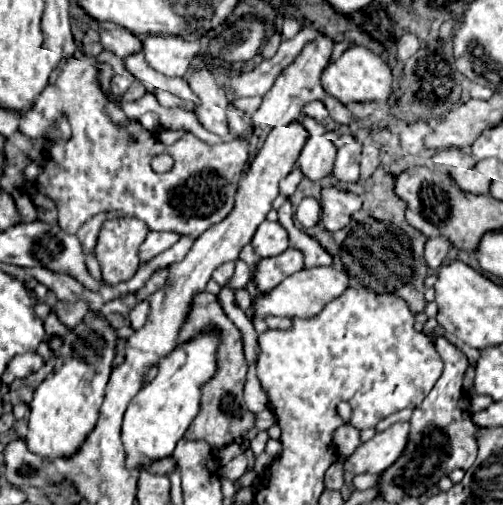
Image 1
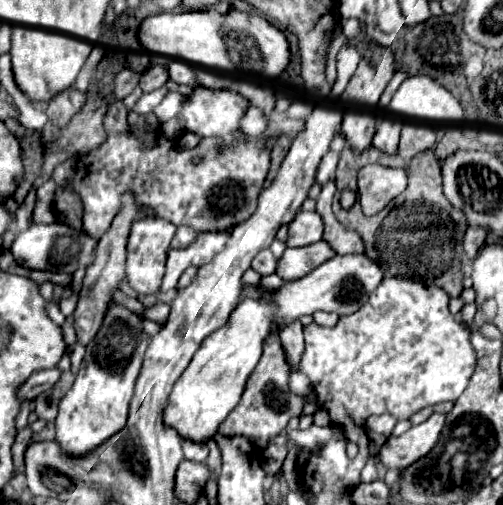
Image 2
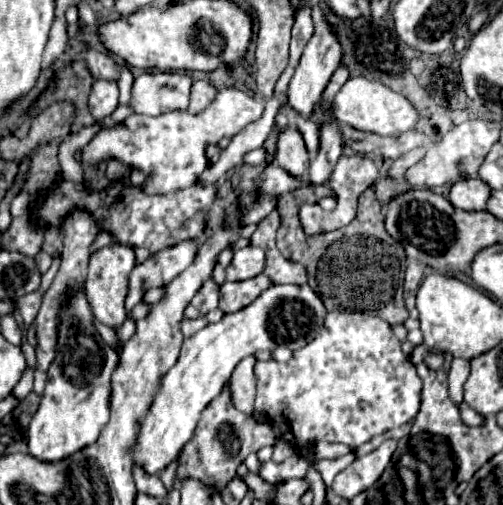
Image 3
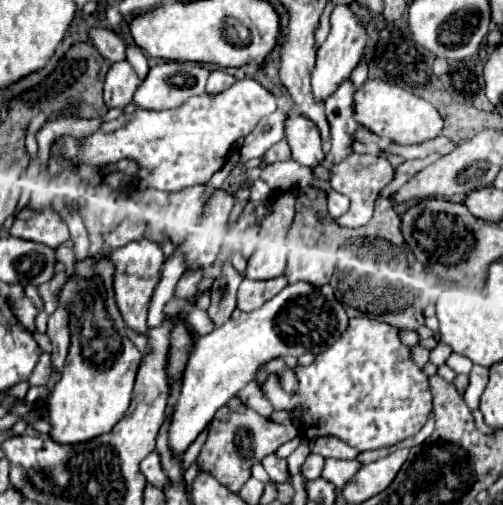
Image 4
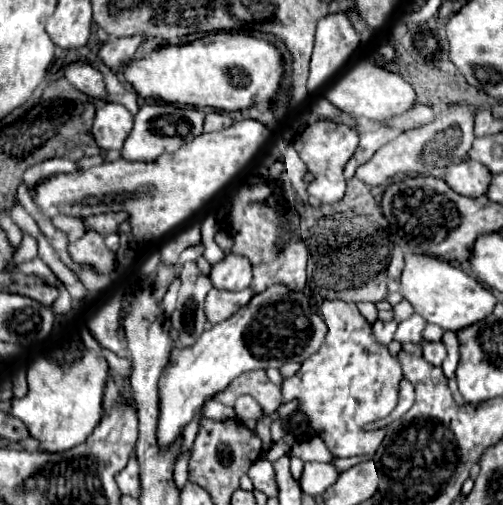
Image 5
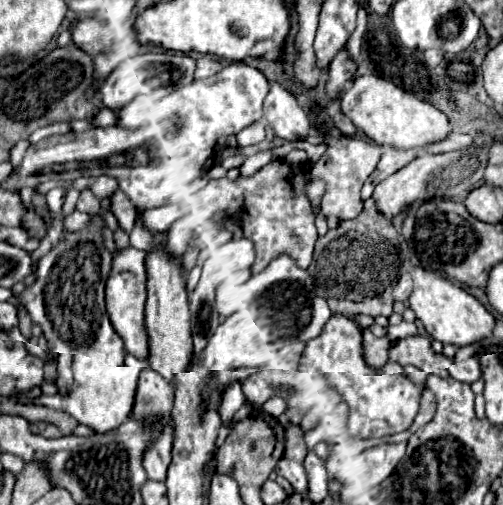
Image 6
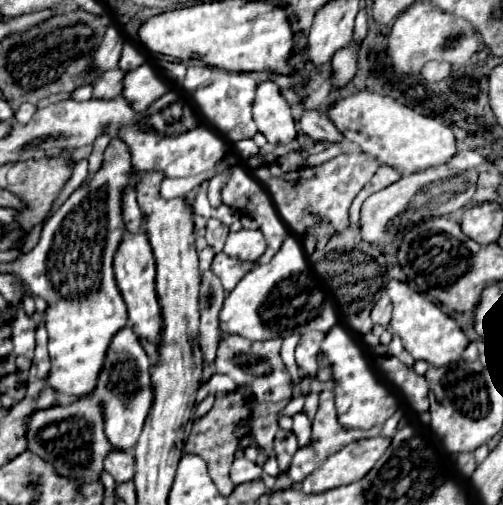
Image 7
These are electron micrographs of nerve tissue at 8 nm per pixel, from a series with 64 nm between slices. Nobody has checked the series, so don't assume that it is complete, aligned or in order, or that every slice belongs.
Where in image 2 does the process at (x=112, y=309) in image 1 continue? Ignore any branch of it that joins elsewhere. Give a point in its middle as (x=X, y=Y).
(x=159, y=313)

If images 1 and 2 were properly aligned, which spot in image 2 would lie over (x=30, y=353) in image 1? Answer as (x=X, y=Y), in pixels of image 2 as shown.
(x=54, y=364)

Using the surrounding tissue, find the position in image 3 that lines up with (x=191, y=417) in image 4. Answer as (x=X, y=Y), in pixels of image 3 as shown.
(x=174, y=420)

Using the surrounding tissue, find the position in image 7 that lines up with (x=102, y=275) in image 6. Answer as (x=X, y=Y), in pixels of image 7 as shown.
(x=107, y=244)

